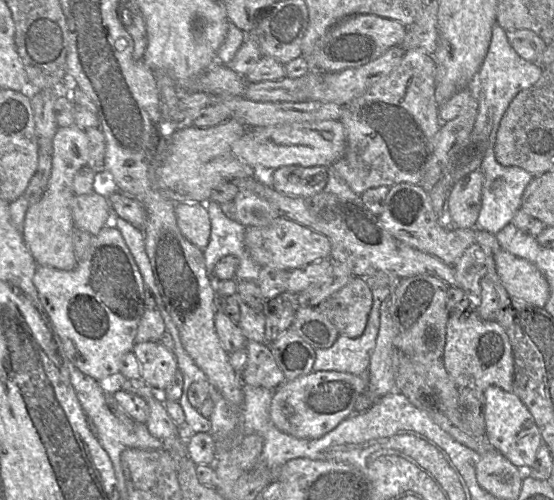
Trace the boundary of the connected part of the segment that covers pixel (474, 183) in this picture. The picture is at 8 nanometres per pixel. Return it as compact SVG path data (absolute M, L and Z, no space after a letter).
M480 170L471 172L457 181L448 193L446 212L455 228L475 228L482 204L484 175Z

